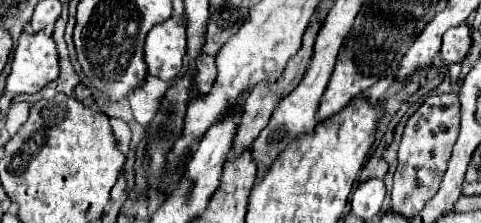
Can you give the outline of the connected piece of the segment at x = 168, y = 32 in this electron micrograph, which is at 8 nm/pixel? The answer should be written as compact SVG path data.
M170 17L150 29L144 45L148 73L172 81L180 75L186 55L186 17Z

